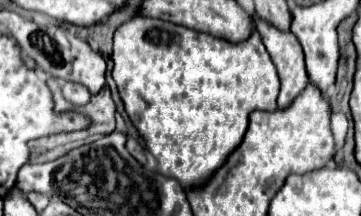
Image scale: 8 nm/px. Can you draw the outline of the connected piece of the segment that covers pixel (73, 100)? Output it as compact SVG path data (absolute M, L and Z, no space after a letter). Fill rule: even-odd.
M66 82L62 86L62 96L74 106L74 108L80 108L84 104L90 102L90 92L82 86L82 84L72 84L72 82Z

